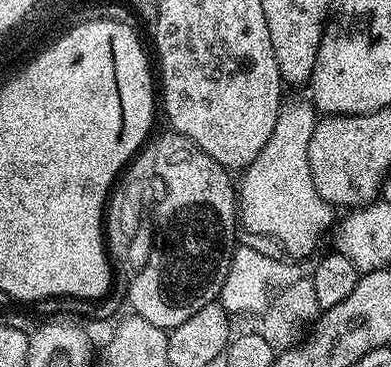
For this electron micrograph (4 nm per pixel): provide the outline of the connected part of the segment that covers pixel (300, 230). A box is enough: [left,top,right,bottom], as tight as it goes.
[236,104,336,259]

